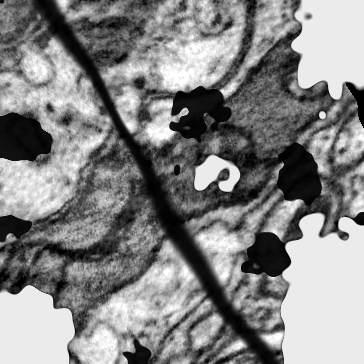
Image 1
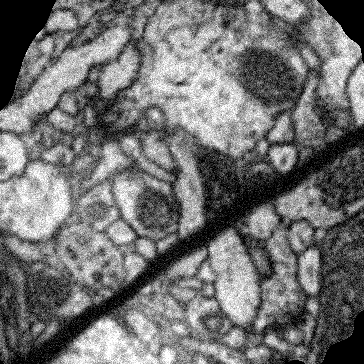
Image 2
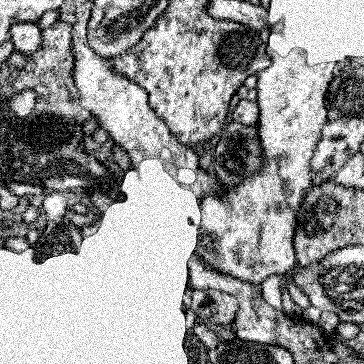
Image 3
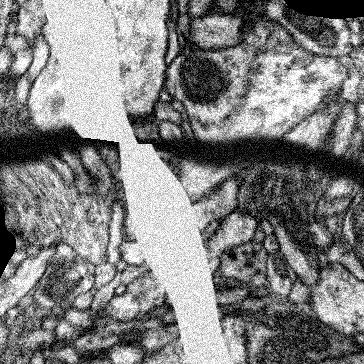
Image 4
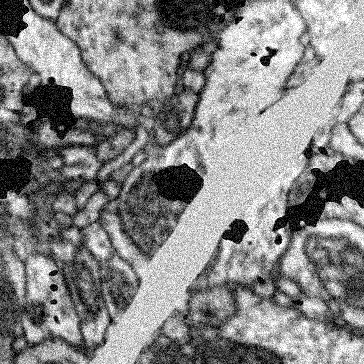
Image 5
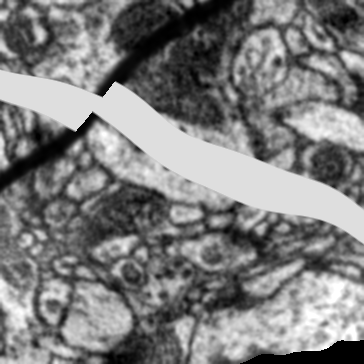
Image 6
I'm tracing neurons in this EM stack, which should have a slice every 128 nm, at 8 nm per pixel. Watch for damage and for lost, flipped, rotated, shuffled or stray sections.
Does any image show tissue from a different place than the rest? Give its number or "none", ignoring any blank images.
1

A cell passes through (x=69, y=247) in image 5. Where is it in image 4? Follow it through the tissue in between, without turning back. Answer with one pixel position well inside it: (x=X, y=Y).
(x=337, y=254)

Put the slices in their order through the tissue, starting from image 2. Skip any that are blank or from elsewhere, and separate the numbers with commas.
2, 6, 4, 3, 5

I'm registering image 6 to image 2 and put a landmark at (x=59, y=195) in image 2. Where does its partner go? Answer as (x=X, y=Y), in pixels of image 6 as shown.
(x=98, y=282)

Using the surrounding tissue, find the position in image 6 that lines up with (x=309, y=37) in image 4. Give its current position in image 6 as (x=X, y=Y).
(x=39, y=31)

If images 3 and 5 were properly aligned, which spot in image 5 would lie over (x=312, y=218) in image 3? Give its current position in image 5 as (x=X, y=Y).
(x=296, y=196)

